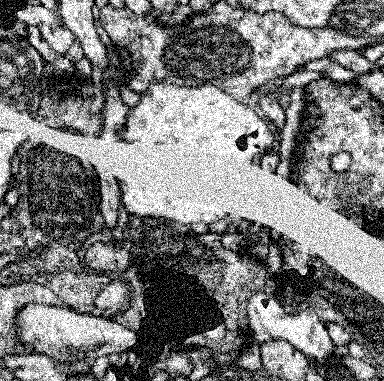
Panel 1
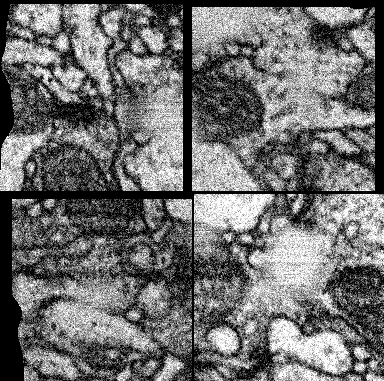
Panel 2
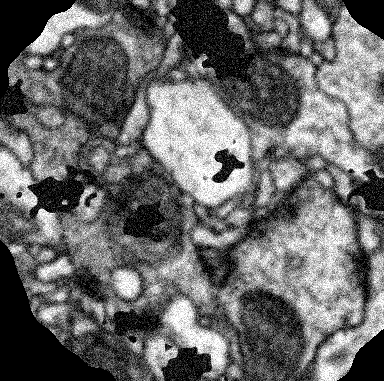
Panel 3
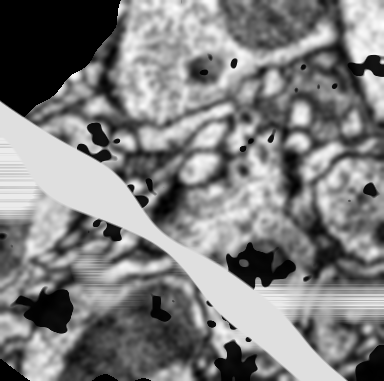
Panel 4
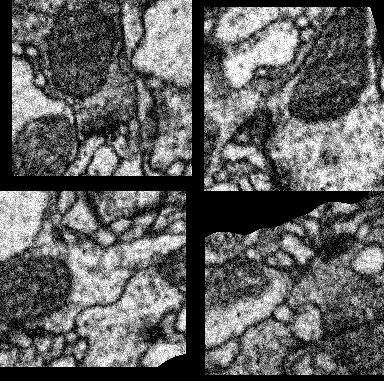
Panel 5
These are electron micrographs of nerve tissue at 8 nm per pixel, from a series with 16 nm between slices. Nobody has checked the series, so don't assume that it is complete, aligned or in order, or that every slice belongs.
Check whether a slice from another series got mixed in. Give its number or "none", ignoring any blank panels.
4

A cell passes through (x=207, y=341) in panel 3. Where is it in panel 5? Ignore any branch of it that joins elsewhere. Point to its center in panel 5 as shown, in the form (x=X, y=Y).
(x=276, y=44)

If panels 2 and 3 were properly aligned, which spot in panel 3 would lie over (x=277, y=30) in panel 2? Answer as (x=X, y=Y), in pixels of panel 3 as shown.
(x=353, y=58)

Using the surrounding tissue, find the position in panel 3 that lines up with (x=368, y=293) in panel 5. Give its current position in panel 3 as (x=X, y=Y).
(x=136, y=251)

